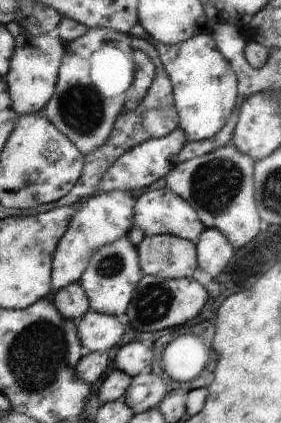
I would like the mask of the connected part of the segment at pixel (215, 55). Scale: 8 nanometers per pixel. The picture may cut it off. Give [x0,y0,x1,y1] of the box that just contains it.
[159,32,241,142]

